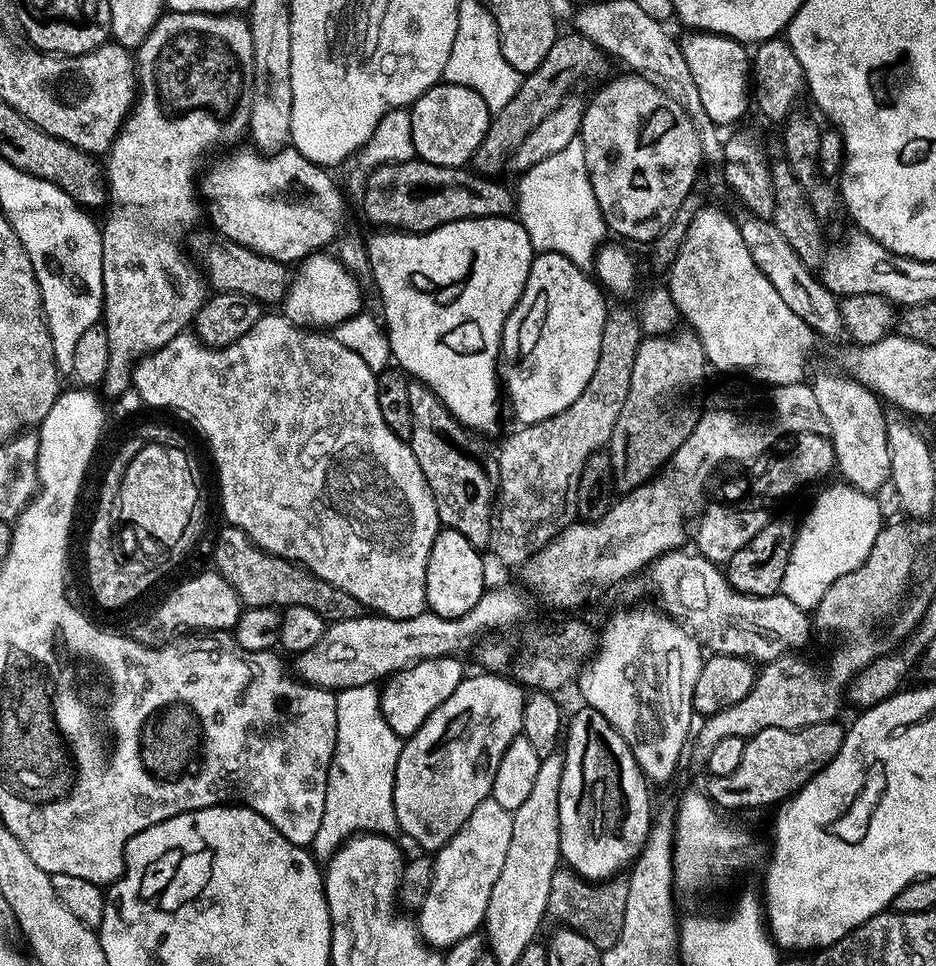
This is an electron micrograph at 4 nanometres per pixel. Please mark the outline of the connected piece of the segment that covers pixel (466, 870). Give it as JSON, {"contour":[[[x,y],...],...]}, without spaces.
{"contour":[[[491,798],[478,802],[458,834],[435,853],[429,892],[418,911],[418,927],[425,944],[447,950],[483,925],[490,892],[505,865],[514,827],[512,815]]]}

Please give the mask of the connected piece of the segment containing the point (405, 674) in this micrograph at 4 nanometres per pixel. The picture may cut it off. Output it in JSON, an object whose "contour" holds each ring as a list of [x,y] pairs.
{"contour":[[[456,656],[423,660],[412,668],[395,672],[383,681],[379,689],[380,713],[390,726],[390,730],[394,730],[394,734],[401,738],[413,736],[422,726],[422,722],[426,722],[426,718],[430,718],[430,714],[434,714],[434,710],[438,710],[438,706],[442,706],[442,702],[446,702],[446,698],[450,698],[454,690],[458,690],[466,675],[466,669],[460,660],[463,659]]]}

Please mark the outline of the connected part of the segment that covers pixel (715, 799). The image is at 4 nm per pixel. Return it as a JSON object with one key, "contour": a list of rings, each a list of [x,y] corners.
{"contour":[[[839,722],[821,723],[802,729],[766,729],[745,739],[742,762],[731,774],[708,776],[706,795],[717,809],[729,808],[740,812],[743,808],[773,806],[795,796],[810,778],[814,778],[838,754],[844,741],[845,725]]]}

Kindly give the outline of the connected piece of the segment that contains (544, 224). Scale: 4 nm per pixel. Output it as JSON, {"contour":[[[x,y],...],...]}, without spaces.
{"contour":[[[577,138],[570,142],[570,146],[558,150],[558,154],[550,154],[550,158],[538,162],[533,168],[527,168],[519,179],[520,185],[514,188],[514,199],[518,205],[520,225],[526,230],[526,234],[530,234],[533,249],[537,253],[560,252],[566,258],[570,258],[574,266],[585,270],[591,269],[598,251],[605,243],[604,235],[609,235],[610,229],[604,222],[598,198],[594,198],[594,186],[590,186],[584,143]]]}

